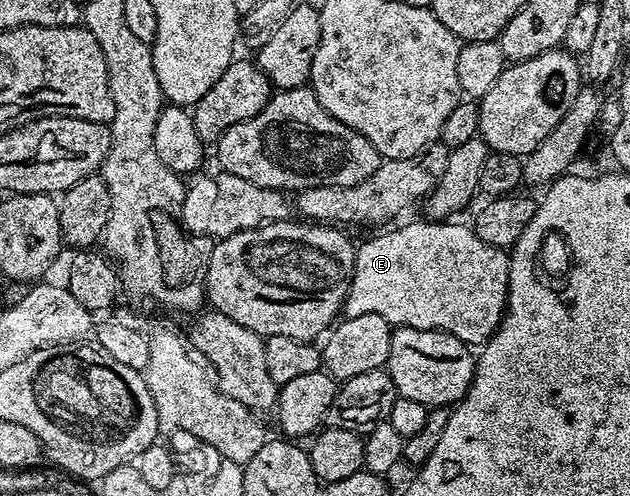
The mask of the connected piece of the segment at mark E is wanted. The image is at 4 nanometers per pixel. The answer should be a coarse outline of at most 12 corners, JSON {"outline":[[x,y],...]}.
{"outline":[[470,224],[356,248],[348,317],[490,341],[510,256]]}

